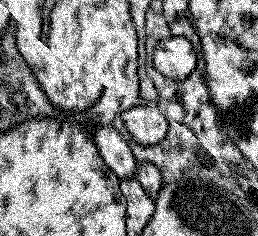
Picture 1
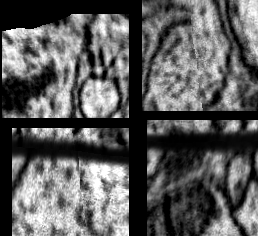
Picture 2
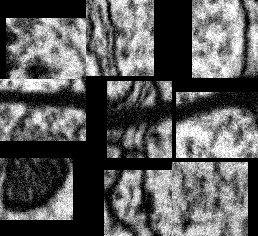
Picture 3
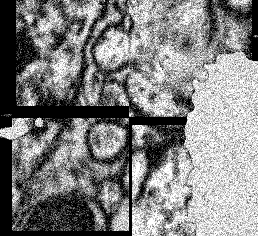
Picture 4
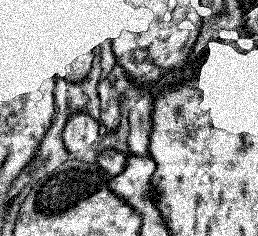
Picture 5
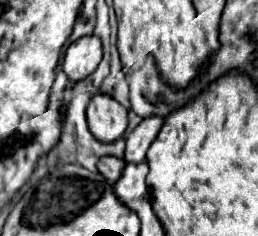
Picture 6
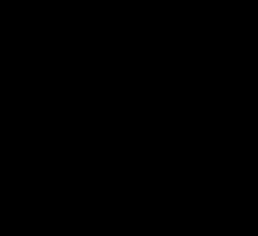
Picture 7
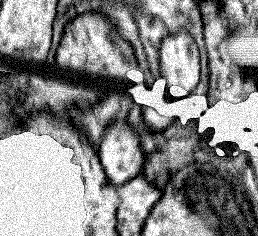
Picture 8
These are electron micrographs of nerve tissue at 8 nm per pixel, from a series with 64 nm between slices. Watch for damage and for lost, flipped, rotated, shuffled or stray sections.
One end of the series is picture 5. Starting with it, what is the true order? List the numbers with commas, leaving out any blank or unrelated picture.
5, 6, 3, 4, 1, 2, 8

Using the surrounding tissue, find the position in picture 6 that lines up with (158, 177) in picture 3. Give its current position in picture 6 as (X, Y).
(159, 176)

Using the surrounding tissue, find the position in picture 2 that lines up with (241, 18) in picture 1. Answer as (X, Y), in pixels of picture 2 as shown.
(37, 51)

